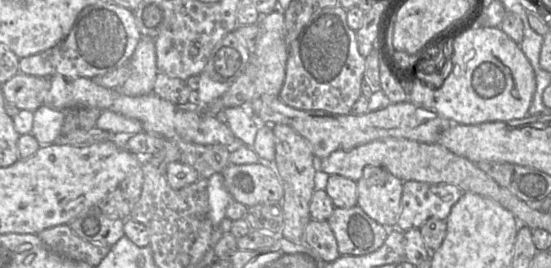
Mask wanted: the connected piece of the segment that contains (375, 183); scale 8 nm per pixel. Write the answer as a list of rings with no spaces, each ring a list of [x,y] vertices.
[[[365,166],[357,183],[357,205],[387,229],[397,228],[403,181],[381,166]]]

